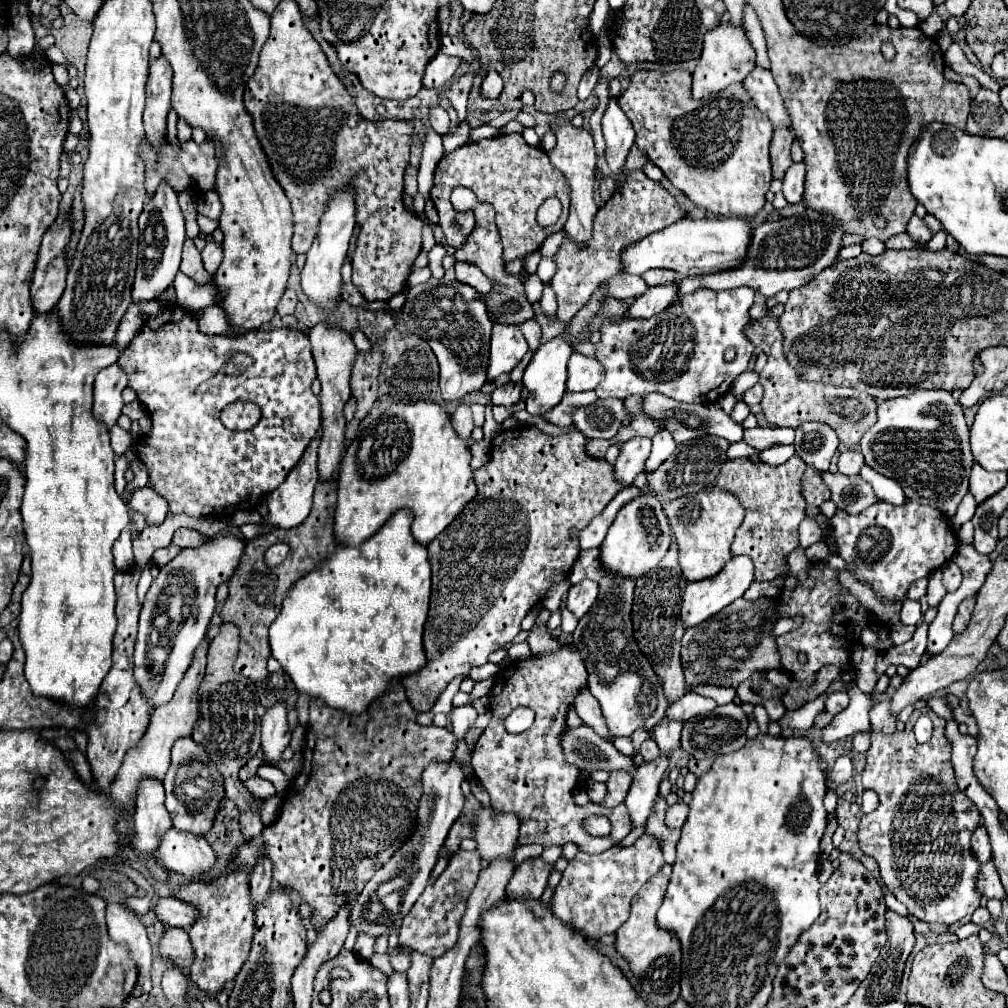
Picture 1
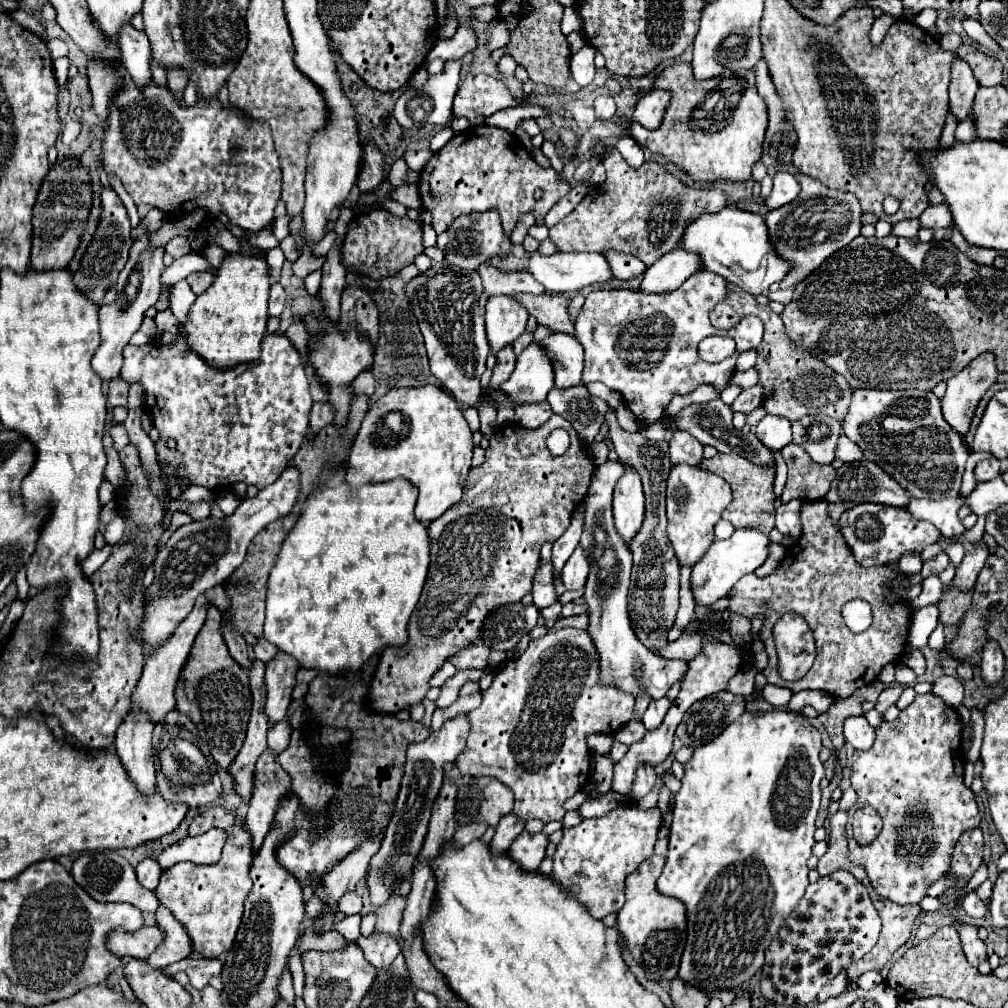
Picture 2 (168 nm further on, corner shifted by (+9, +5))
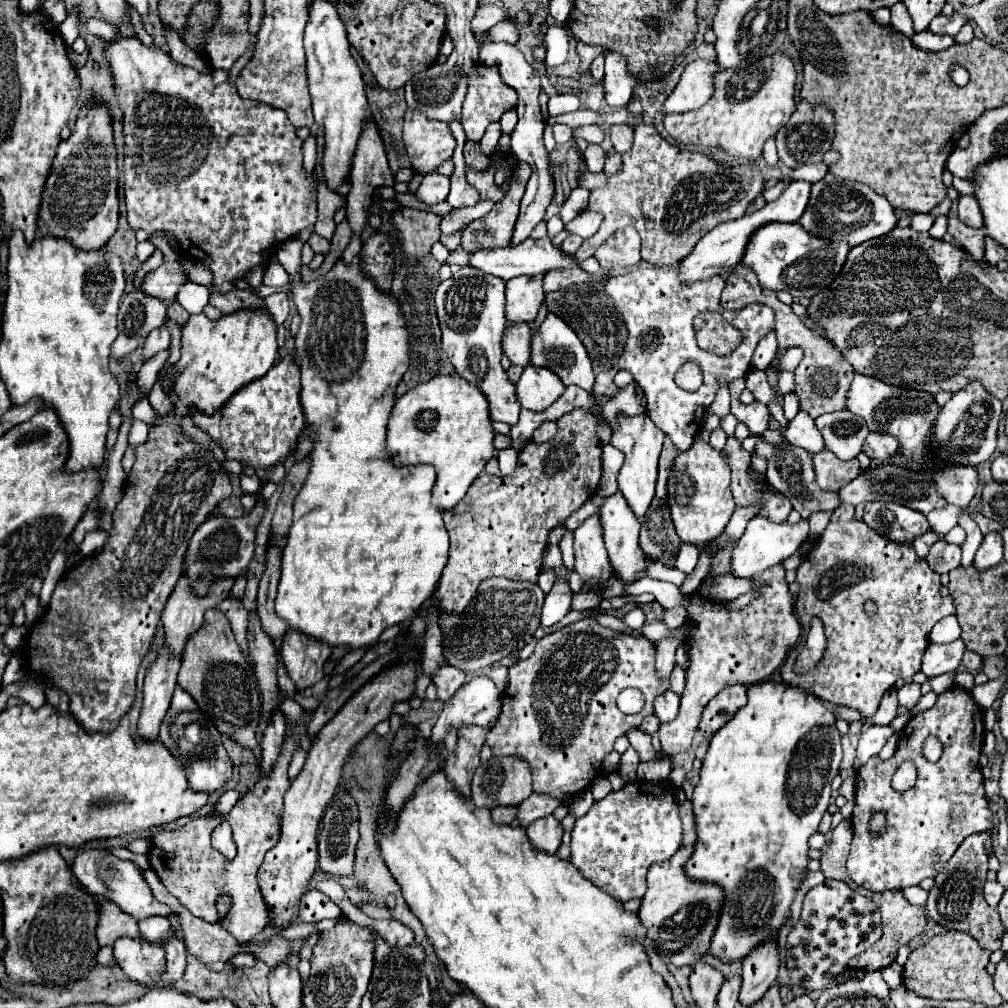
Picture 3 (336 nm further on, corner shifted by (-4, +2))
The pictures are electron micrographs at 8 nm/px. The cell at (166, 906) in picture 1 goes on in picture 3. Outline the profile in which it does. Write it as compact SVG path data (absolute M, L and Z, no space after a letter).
M87 849L87 851L79 851L71 871L75 873L75 879L93 895L103 895L107 899L111 899L113 903L117 903L125 913L129 913L131 917L135 917L137 921L153 917L153 915L161 915L161 917L169 917L171 915L171 907L159 903L153 895L151 889L147 887L147 883L143 881L141 869L133 863L133 861L123 861L117 859L115 855L103 851L103 849Z

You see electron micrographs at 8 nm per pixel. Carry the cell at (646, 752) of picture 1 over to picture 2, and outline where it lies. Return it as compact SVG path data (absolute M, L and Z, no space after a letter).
M632 720L632 722L624 724L622 730L618 730L614 736L616 736L620 742L624 742L626 746L632 746L634 742L640 742L640 740L644 738L644 734L646 734L646 728L644 728L640 722Z

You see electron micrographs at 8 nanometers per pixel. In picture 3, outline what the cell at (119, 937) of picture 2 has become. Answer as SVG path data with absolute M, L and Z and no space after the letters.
M95 895L95 899L101 905L101 915L99 915L99 929L95 929L99 945L113 945L117 937L141 937L137 931L137 921L123 913L113 901L107 901L105 897Z

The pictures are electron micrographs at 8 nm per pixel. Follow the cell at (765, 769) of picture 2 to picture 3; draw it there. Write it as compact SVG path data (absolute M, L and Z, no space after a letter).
M773 677L751 685L747 689L747 705L711 737L701 767L701 781L693 793L697 843L685 871L695 881L711 881L725 889L725 907L711 941L711 953L721 961L741 961L771 933L779 933L789 917L795 893L807 875L807 839L817 831L829 807L831 781L839 773L843 757L839 739L835 715L825 701Z

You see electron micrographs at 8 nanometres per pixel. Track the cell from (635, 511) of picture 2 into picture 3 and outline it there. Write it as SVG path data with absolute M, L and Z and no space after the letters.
M617 413L617 429L613 431L611 445L617 447L619 451L623 451L623 455L625 455L625 463L619 471L619 491L627 499L633 513L637 517L643 517L643 513L647 511L647 507L651 505L651 499L655 495L657 461L659 461L659 453L663 447L663 433L657 429L657 425L651 421L651 417L647 417L647 413L633 415L633 417L625 415L625 413Z

